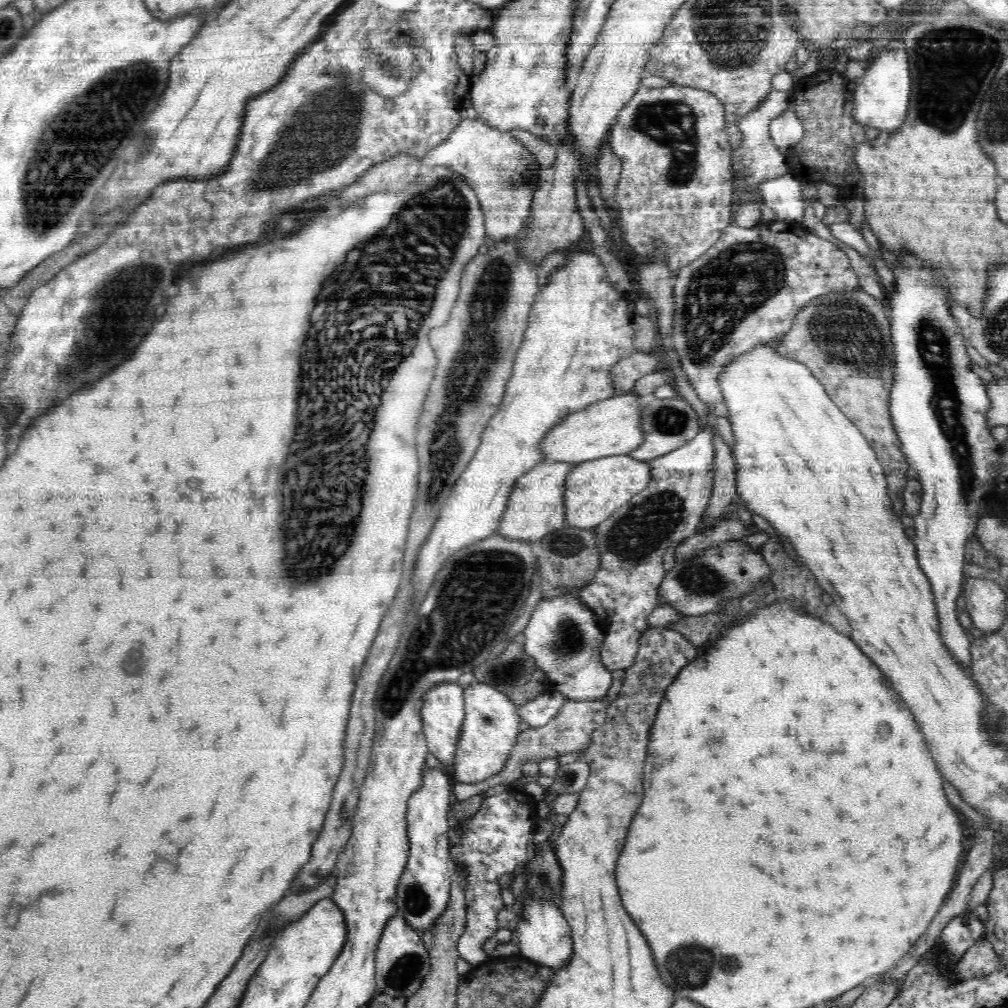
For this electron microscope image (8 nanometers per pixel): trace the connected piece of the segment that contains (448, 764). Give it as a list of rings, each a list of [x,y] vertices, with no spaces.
[[[440,682],[432,690],[428,690],[422,696],[422,710],[420,714],[423,721],[423,733],[430,754],[440,762],[442,768],[452,768],[456,760],[456,748],[460,740],[460,728],[462,728],[465,716],[464,689],[457,682]]]

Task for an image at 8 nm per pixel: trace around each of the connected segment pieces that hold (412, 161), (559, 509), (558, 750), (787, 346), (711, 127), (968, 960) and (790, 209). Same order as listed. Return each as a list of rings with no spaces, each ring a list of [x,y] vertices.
[[[398,153],[382,164],[371,166],[357,181],[342,189],[342,204],[348,206],[376,190],[404,190],[412,180],[418,178],[420,162],[408,153]]]
[[[543,462],[538,467],[526,472],[512,488],[503,520],[496,528],[495,536],[502,536],[514,540],[539,542],[548,533],[564,526],[564,491],[568,475],[573,472],[577,464],[568,462]]]
[[[600,699],[587,701],[567,700],[558,711],[558,714],[546,726],[531,727],[521,732],[516,746],[512,750],[512,754],[510,754],[510,759],[506,762],[506,766],[504,766],[504,770],[500,774],[496,774],[496,776],[476,784],[466,784],[463,782],[455,784],[452,788],[453,800],[468,800],[468,798],[481,794],[488,790],[488,788],[496,786],[496,784],[512,783],[520,777],[523,766],[527,762],[534,761],[539,763],[540,760],[546,760],[546,758],[559,758],[564,754],[572,754],[572,752],[582,750],[582,748],[590,744],[594,730],[601,728],[601,724],[606,718],[606,709],[607,706]]]
[[[862,289],[859,291],[831,292],[815,299],[802,307],[793,318],[794,326],[790,332],[780,340],[776,346],[776,352],[780,356],[786,356],[790,360],[796,360],[804,364],[816,378],[820,378],[820,384],[826,388],[826,394],[832,402],[841,408],[846,418],[853,422],[876,453],[876,457],[886,475],[886,481],[890,490],[890,498],[894,500],[894,506],[900,506],[900,514],[903,515],[903,492],[907,482],[912,476],[911,469],[906,463],[906,458],[900,451],[899,440],[894,432],[888,408],[890,389],[892,386],[892,354],[894,348],[890,344],[890,328],[888,328],[888,316],[884,312],[884,306],[878,298],[866,293]]]
[[[668,84],[660,88],[648,88],[641,85],[634,98],[626,105],[608,134],[611,151],[618,157],[618,160],[621,160],[621,173],[616,186],[619,221],[615,223],[615,228],[618,234],[623,236],[626,244],[629,244],[638,256],[656,259],[662,253],[664,255],[663,262],[675,276],[681,268],[688,266],[688,264],[709,252],[710,248],[714,246],[714,242],[717,242],[720,238],[722,231],[731,224],[733,197],[732,152],[725,131],[726,113],[724,113],[724,105],[713,94],[705,90],[686,88],[675,84]]]
[[[983,937],[972,948],[966,950],[962,960],[955,968],[955,978],[970,980],[974,976],[984,977],[996,972],[1004,964],[1000,955],[996,955],[992,943]]]
[[[788,172],[780,178],[762,181],[758,188],[765,207],[777,214],[776,220],[785,226],[801,224],[808,201],[802,197],[796,176]]]

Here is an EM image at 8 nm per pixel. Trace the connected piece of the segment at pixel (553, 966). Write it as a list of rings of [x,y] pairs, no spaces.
[[[530,895],[523,896],[523,908],[513,941],[519,947],[520,953],[532,963],[546,966],[554,972],[564,968],[572,958],[574,943],[572,943],[572,930],[561,909],[556,907],[553,901]]]

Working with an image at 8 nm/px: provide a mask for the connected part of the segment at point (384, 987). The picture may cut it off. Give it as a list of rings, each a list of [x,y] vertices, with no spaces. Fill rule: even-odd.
[[[400,914],[390,918],[384,928],[376,954],[375,981],[379,998],[408,1001],[418,992],[430,970],[430,956],[422,943],[421,934],[414,931]]]

